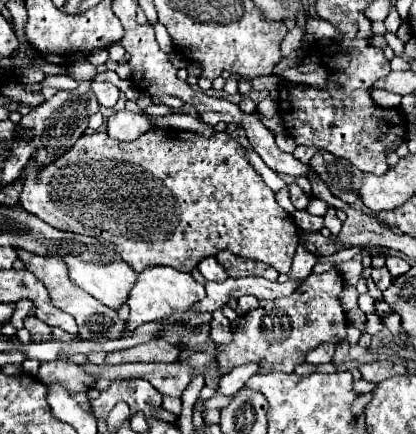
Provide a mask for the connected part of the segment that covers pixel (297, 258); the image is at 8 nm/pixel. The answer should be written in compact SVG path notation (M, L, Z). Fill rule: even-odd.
M300 231L300 242L294 255L292 269L290 269L290 277L292 277L292 279L306 279L306 277L312 273L312 267L316 265L316 255L306 249L302 234L303 231Z

